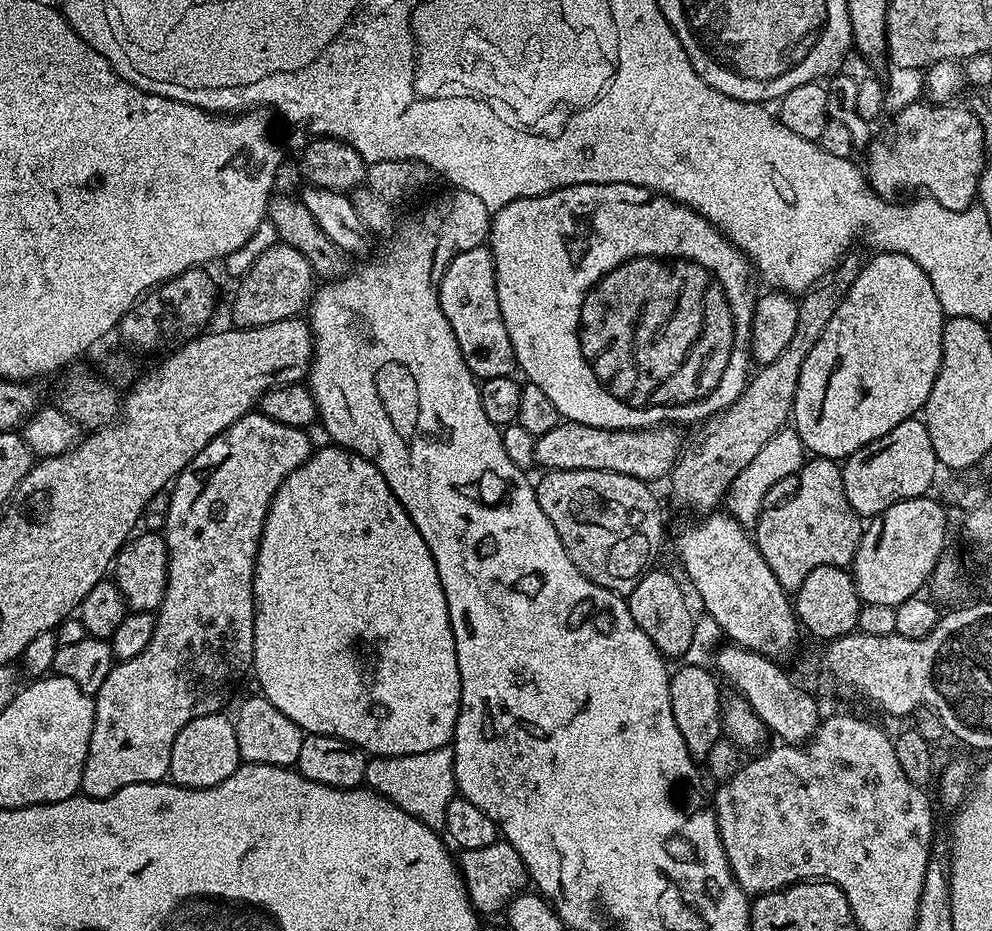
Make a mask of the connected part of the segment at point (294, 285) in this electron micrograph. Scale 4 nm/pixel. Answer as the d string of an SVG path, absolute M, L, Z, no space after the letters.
M279 242L270 246L270 250L258 254L258 258L252 263L250 270L239 277L237 284L240 285L237 286L236 297L232 300L231 323L238 328L257 328L266 326L270 322L282 322L299 317L309 307L314 295L312 280L314 281L314 273L310 262L306 262L306 258L302 258L302 254L298 254L298 250L294 250L294 246L286 246Z

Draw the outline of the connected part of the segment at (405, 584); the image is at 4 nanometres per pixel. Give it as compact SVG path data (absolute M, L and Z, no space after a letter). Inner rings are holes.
M339 446L328 447L332 448L317 447L301 468L295 468L284 479L282 486L272 496L272 504L266 514L266 522L264 523L258 554L256 555L254 586L252 587L252 593L254 594L254 654L252 655L252 668L254 669L254 676L256 672L257 682L260 683L259 691L271 704L278 706L278 710L282 710L282 714L286 714L286 718L290 718L290 722L298 725L304 733L313 736L337 736L354 746L358 746L369 757L405 756L406 754L422 754L426 750L447 748L452 743L453 734L456 733L456 723L460 713L460 675L458 674L458 658L456 657L456 647L454 646L454 634L450 626L450 614L446 606L446 594L442 590L442 582L438 578L438 566L434 566L434 558L430 554L430 546L426 546L422 534L418 534L414 522L406 514L406 510L400 505L398 498L394 498L386 478L382 478L382 474L372 465L372 461L358 455L356 452L349 452L346 448Z

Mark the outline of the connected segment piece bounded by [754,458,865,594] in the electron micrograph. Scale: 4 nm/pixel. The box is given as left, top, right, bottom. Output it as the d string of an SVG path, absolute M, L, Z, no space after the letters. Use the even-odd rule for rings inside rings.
M812 458L805 463L798 473L800 485L789 500L781 504L765 507L754 525L754 539L766 566L774 570L774 578L784 587L784 591L795 594L806 582L806 574L810 570L818 570L818 566L838 566L848 568L860 545L860 535L864 533L865 525L862 517L856 513L854 506L846 498L846 490L842 482L842 468L835 460Z

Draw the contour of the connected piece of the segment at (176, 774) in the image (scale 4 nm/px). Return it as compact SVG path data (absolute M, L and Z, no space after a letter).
M212 712L209 716L194 718L178 730L178 738L174 738L174 746L170 750L168 776L171 783L184 788L209 788L218 786L218 782L226 782L241 763L235 723L220 712Z

